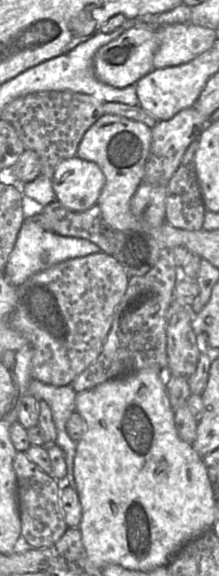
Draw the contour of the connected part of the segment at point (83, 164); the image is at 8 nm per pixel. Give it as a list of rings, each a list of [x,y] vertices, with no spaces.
[[[77,155],[61,161],[52,177],[55,200],[75,212],[95,205],[104,184],[105,176],[99,166]]]

